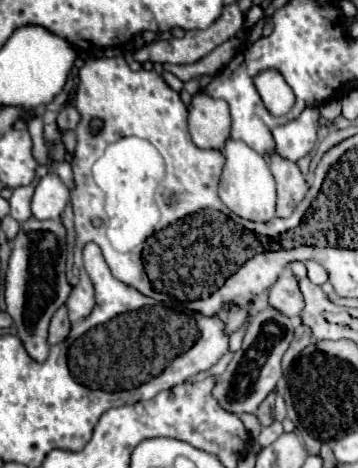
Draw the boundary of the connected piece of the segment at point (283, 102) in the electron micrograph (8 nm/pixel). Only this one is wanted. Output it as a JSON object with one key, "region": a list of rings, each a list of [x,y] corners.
{"region":[[[262,71],[256,77],[256,87],[258,87],[258,93],[264,105],[274,115],[286,115],[290,107],[294,105],[292,89],[286,85],[282,75],[276,71]]]}

